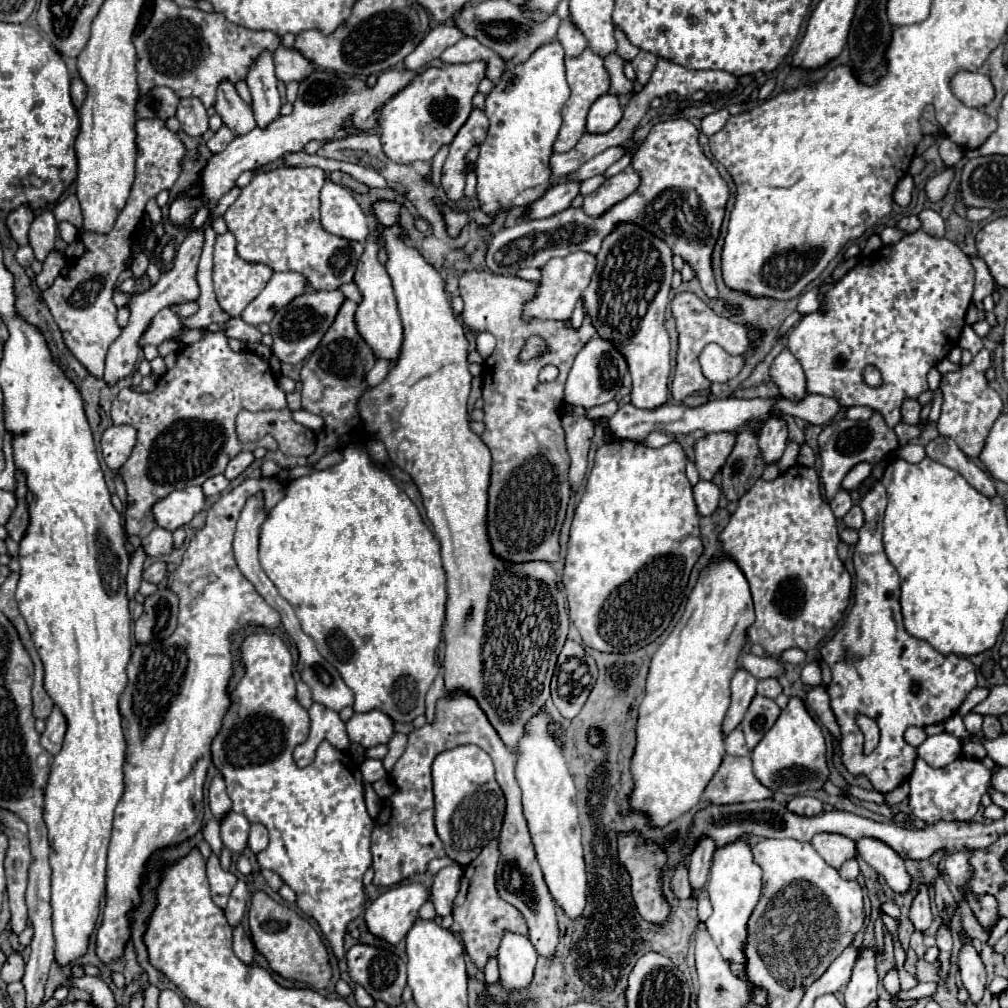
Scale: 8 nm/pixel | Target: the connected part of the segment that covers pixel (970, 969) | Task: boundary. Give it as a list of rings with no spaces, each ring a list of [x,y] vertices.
[[[970,937],[964,939],[964,949],[960,951],[960,975],[966,991],[970,993],[970,1001],[978,1005],[986,991],[986,971],[980,955],[970,945]]]

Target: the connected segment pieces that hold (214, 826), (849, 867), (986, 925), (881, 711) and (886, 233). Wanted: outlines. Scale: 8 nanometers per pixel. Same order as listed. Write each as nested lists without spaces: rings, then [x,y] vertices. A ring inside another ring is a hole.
[[[212,819],[212,821],[208,821],[206,823],[206,827],[202,829],[202,833],[204,833],[204,839],[208,841],[208,845],[212,847],[212,853],[216,855],[216,857],[220,857],[220,853],[222,853],[222,839],[220,839],[220,823],[216,821],[216,819]]]
[[[850,859],[850,861],[846,861],[842,867],[840,867],[840,875],[844,877],[844,879],[856,879],[858,877],[858,861],[856,859]]]
[[[966,891],[966,903],[970,905],[980,927],[990,931],[990,927],[998,921],[998,899],[994,899],[994,895],[974,895],[972,891]]]
[[[876,483],[866,497],[860,503],[864,511],[864,525],[858,531],[860,541],[854,546],[853,563],[855,571],[855,581],[853,589],[853,605],[842,625],[842,629],[822,647],[822,659],[828,663],[832,671],[832,683],[828,685],[828,695],[830,695],[830,707],[840,723],[842,729],[842,761],[848,767],[850,773],[860,773],[870,779],[876,791],[888,793],[894,791],[898,785],[902,785],[918,759],[916,747],[908,745],[904,741],[904,731],[910,725],[916,727],[926,727],[932,723],[942,723],[950,719],[952,715],[958,713],[958,707],[966,699],[966,695],[976,687],[976,671],[970,659],[958,657],[958,655],[942,655],[936,649],[932,649],[926,641],[920,641],[912,635],[906,633],[904,621],[902,621],[902,611],[900,611],[900,577],[896,569],[890,565],[886,553],[884,553],[884,543],[882,543],[882,515],[886,509],[886,489],[882,483]],[[912,683],[920,683],[920,693],[912,695],[910,687]],[[856,713],[864,713],[872,717],[878,727],[880,727],[880,743],[870,755],[862,755],[862,745],[864,745],[864,735],[856,727]]]
[[[886,227],[886,229],[880,233],[880,239],[882,239],[886,245],[898,243],[902,237],[904,237],[904,233],[902,233],[898,227]]]

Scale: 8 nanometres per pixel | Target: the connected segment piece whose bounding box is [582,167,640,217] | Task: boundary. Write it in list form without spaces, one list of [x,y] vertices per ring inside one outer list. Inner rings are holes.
[[[626,167],[622,173],[606,179],[606,183],[602,183],[594,193],[584,197],[584,205],[582,209],[592,215],[598,217],[604,211],[608,211],[614,203],[626,199],[630,193],[634,193],[640,185],[640,175],[634,171],[634,167]]]

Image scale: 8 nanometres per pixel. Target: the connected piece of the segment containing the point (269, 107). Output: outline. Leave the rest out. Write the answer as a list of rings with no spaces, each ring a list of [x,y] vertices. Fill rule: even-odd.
[[[264,51],[256,63],[252,65],[246,83],[252,93],[252,109],[258,127],[266,127],[266,123],[272,123],[280,117],[280,93],[276,89],[278,79],[274,73],[274,61],[272,53]]]

